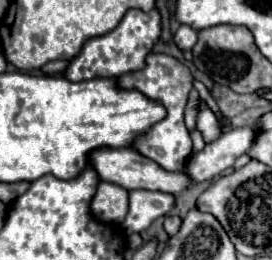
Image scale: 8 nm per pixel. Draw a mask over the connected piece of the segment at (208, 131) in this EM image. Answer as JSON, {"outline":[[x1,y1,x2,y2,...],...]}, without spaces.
{"outline":[[199,100,199,106,197,106,197,128,205,136,205,142,213,142,213,140,217,140,221,136,219,124,217,124,217,116,207,106,205,100]]}

